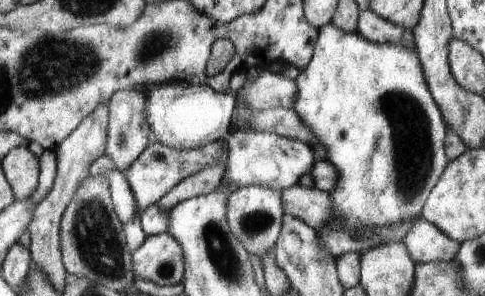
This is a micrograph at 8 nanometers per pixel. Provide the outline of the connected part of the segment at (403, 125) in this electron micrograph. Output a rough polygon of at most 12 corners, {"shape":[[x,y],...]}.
{"shape":[[329,23],[292,111],[336,167],[320,245],[421,219],[446,124],[417,51]]}

